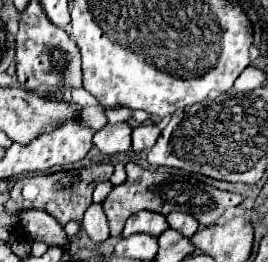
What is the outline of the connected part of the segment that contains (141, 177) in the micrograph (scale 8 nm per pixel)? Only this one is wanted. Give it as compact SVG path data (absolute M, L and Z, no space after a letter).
M127 163L125 169L127 169L127 181L123 185L111 189L111 193L101 203L107 213L107 219L109 219L109 229L111 229L109 235L111 237L119 237L125 221L143 209L155 211L161 215L169 215L171 211L183 211L187 215L193 215L201 227L209 227L221 219L225 209L237 207L243 201L241 195L219 191L207 183L197 181L195 177L191 177L185 171L149 171L135 163Z

